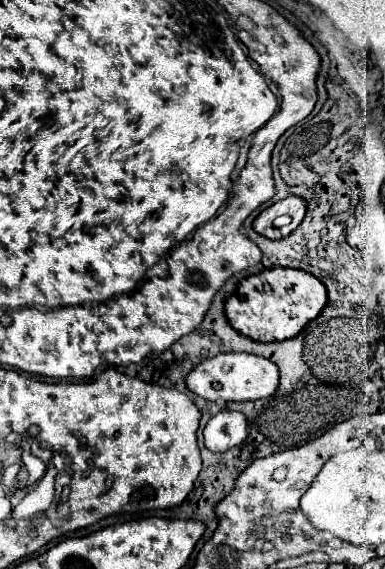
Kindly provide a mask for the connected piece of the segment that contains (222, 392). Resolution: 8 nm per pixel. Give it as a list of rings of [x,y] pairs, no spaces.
[[[221,353],[197,365],[187,377],[187,387],[207,401],[255,401],[271,397],[279,387],[279,367],[261,355],[253,353]]]

